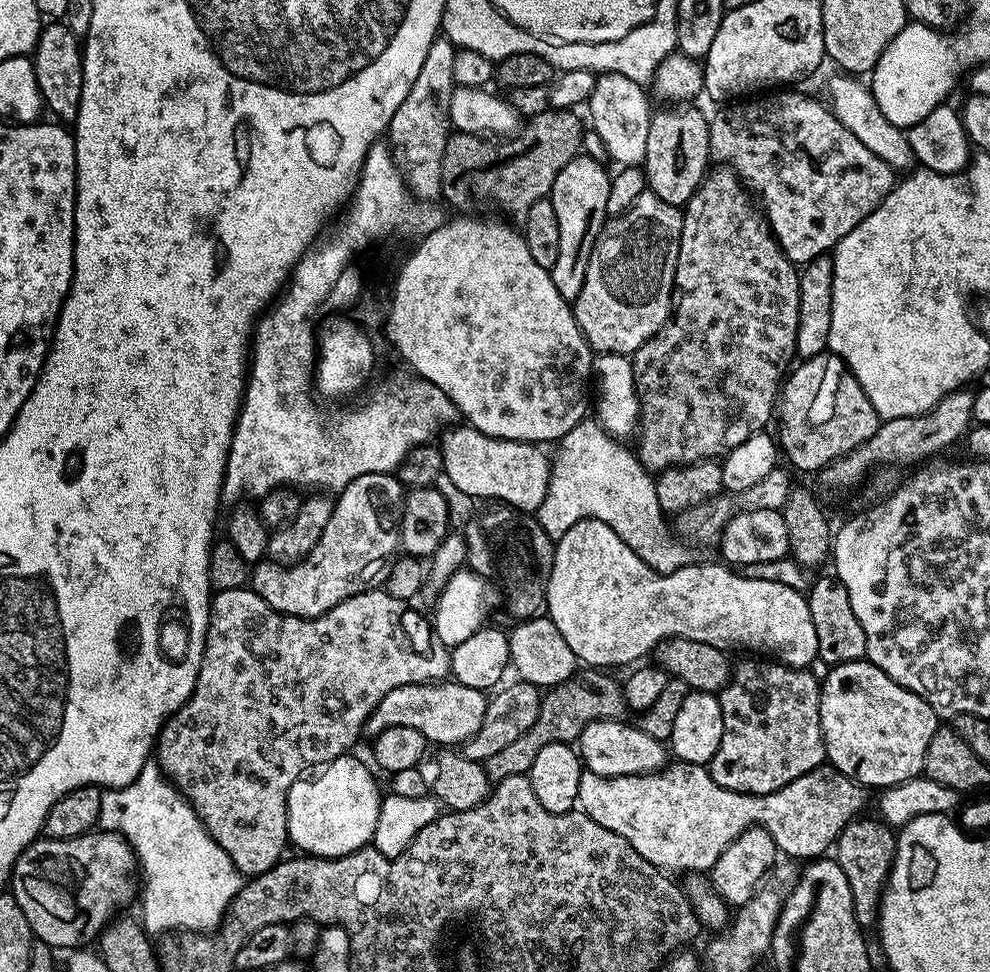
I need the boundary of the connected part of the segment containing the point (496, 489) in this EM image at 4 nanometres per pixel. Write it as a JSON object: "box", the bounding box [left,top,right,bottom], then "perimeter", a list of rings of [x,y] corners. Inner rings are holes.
{"box":[440,424,552,514],"perimeter":[[[458,424],[452,427],[449,427],[440,438],[440,449],[443,454],[443,466],[445,475],[452,480],[458,490],[465,492],[471,498],[478,500],[481,498],[494,498],[493,501],[509,504],[512,507],[518,509],[520,512],[526,512],[529,514],[535,513],[544,502],[547,494],[549,497],[550,489],[552,486],[552,462],[551,459],[539,449],[539,445],[532,443],[531,441],[520,441],[520,440],[506,440],[506,439],[494,439],[490,438],[489,435],[482,434],[481,431],[478,431],[477,428],[474,428],[469,424]]]}

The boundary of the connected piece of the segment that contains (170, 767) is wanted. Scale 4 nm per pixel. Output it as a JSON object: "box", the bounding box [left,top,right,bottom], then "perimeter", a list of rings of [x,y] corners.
{"box":[154,587,450,877],"perimeter":[[[251,587],[235,588],[234,590],[222,590],[211,597],[208,605],[208,633],[204,643],[204,657],[202,666],[198,670],[198,678],[190,698],[184,705],[167,717],[164,727],[160,729],[158,741],[154,746],[154,756],[165,776],[176,785],[180,793],[188,799],[192,809],[198,814],[198,818],[206,826],[206,830],[230,854],[230,862],[245,877],[260,876],[266,870],[270,870],[280,863],[285,855],[284,847],[289,847],[288,823],[286,822],[286,802],[288,791],[294,781],[305,775],[307,768],[319,769],[336,760],[342,755],[351,753],[352,743],[364,732],[364,724],[370,718],[374,706],[390,694],[390,690],[398,690],[398,686],[407,684],[430,684],[440,682],[449,675],[450,656],[443,647],[436,646],[432,656],[423,656],[420,652],[411,652],[404,643],[408,636],[404,633],[404,608],[405,601],[398,598],[390,598],[390,594],[383,587],[369,588],[367,592],[359,592],[346,602],[338,602],[326,614],[305,618],[302,616],[283,616],[271,606]]]}

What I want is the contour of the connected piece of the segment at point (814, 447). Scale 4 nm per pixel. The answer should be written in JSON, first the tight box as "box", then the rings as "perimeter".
{"box":[778,354,882,473],"perimeter":[[[821,354],[801,359],[799,363],[789,376],[787,373],[778,398],[778,444],[783,455],[784,452],[788,455],[787,463],[793,469],[819,473],[874,438],[882,421],[841,356]]]}

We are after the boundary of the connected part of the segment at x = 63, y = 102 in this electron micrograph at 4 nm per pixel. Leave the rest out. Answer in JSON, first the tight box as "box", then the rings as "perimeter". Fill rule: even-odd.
{"box":[32,22,86,122],"perimeter":[[[48,22],[43,25],[34,55],[32,65],[38,78],[38,88],[44,99],[44,107],[60,122],[76,120],[78,106],[84,102],[86,77],[84,75],[84,54],[81,37],[68,29],[63,22]]]}

